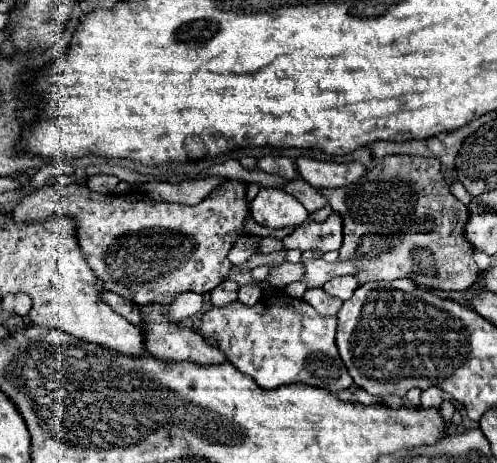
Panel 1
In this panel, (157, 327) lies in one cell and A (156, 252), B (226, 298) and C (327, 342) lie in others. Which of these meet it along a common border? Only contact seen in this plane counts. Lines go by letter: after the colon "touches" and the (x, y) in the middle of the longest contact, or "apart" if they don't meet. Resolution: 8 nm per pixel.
A: touches (154, 303)
B: apart
C: touches (223, 352)

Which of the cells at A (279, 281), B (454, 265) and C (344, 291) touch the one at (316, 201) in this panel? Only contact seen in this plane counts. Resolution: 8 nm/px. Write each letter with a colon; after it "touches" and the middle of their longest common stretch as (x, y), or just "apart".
A: apart
B: touches (324, 195)
C: apart

